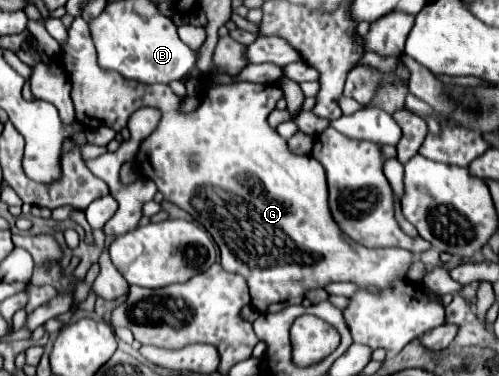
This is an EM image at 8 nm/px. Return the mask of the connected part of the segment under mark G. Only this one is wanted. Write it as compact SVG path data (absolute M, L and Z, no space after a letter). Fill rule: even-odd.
M80 16L68 28L68 42L60 52L60 62L64 62L64 70L72 82L75 120L85 129L89 130L89 118L92 118L120 132L122 126L127 126L132 112L138 108L152 106L162 112L156 130L140 144L140 174L156 182L166 200L192 214L192 218L212 234L220 248L222 268L246 278L252 298L262 298L268 304L290 306L300 304L308 288L324 288L328 282L352 282L358 286L358 290L342 310L344 320L352 332L352 340L354 344L366 344L368 348L372 346L372 350L384 348L388 356L396 356L408 342L444 324L444 306L426 296L424 286L416 284L414 288L406 278L414 262L414 254L410 250L364 248L352 244L344 234L340 234L336 222L330 216L326 174L322 164L312 156L292 154L286 146L286 140L280 138L278 132L272 130L266 122L268 114L282 98L276 84L234 82L224 86L208 86L200 108L192 114L180 114L180 98L172 92L170 86L140 86L138 82L120 78L116 72L100 68L96 62L90 26ZM190 156L196 158L196 168L190 168ZM372 286L378 286L378 294L370 292Z

